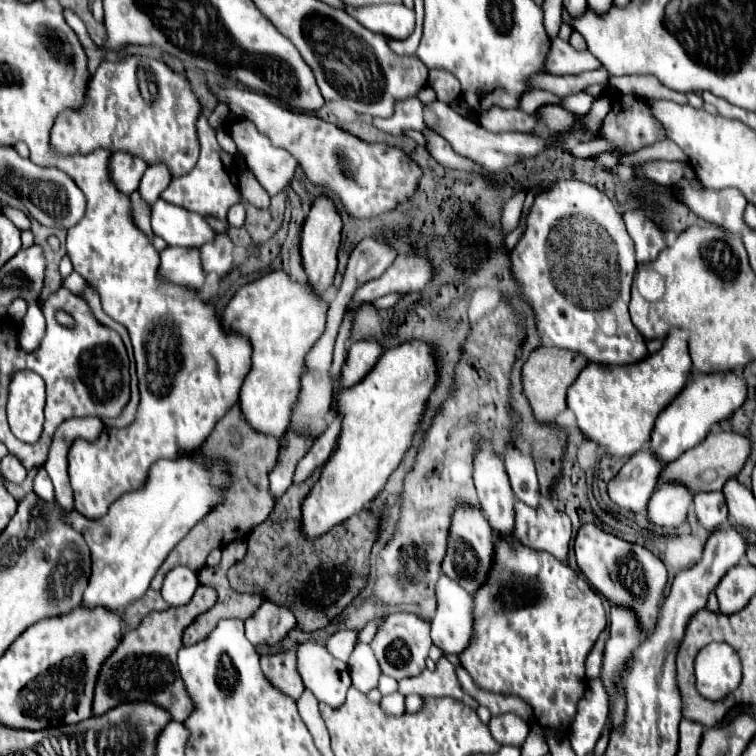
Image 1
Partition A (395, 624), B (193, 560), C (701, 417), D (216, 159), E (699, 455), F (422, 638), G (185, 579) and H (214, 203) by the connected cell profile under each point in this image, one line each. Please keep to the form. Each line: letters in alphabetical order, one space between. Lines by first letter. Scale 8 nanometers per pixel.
A F
B
C
D H
E
G

